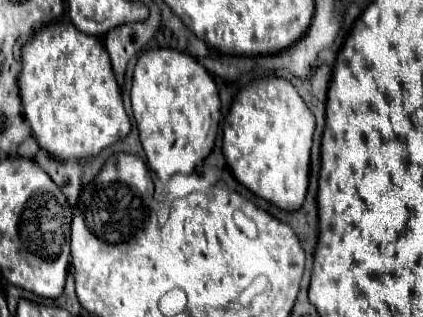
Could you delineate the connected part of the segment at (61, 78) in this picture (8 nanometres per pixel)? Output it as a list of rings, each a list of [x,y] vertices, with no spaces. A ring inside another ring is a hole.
[[[71,22],[47,24],[23,48],[19,88],[21,88],[21,100],[23,100],[23,114],[31,124],[39,146],[45,152],[49,152],[53,158],[59,158],[59,160],[91,158],[129,134],[131,122],[123,108],[121,92],[103,42],[95,36],[83,34]]]

